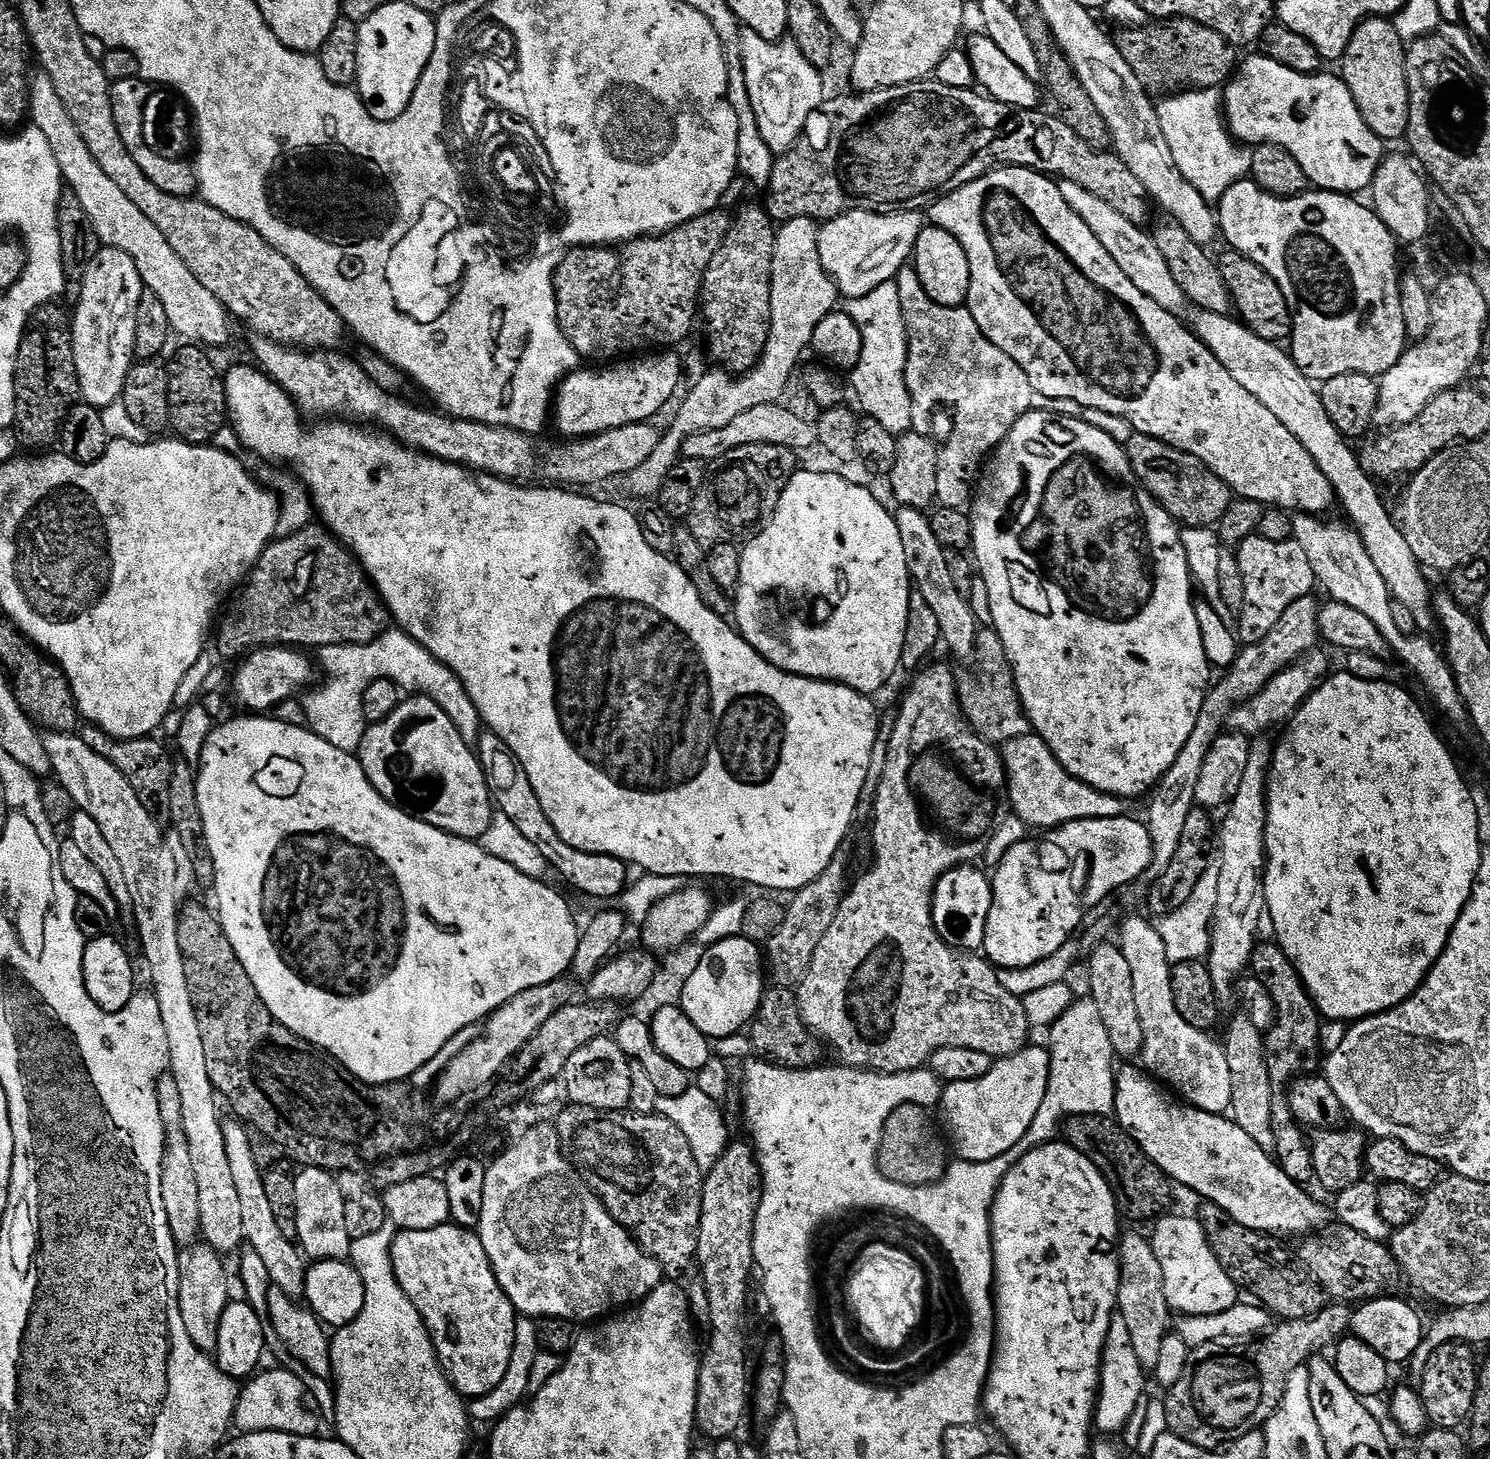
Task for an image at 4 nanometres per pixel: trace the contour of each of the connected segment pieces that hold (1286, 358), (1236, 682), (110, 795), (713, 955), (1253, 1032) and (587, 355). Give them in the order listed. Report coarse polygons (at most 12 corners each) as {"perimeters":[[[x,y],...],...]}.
{"perimeters":[[[1231,315],[1190,327],[1306,446],[1393,600],[1433,627],[1434,592],[1319,387]],[[1321,601],[1294,602],[1211,685],[1194,734],[1151,793],[1152,861],[1130,892],[1174,862],[1198,774],[1232,711],[1320,640]],[[79,735],[52,776],[122,865],[198,1178],[200,1234],[244,1244],[218,1093],[186,982],[178,857]],[[761,945],[705,947],[678,1007],[709,1041],[751,1025]],[[1247,1014],[1222,1037],[1230,1119],[1274,1153],[1265,1033]],[[729,213],[573,247],[556,316],[585,361],[675,349]]]}

